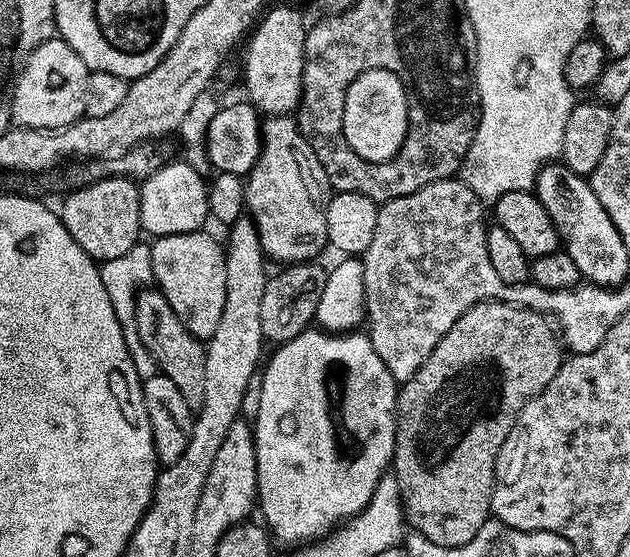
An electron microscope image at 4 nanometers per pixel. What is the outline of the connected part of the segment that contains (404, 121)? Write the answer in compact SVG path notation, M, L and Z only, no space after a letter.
M368 69L360 73L345 92L341 126L347 143L355 153L371 162L385 162L397 156L409 125L409 105L405 85L386 69Z

